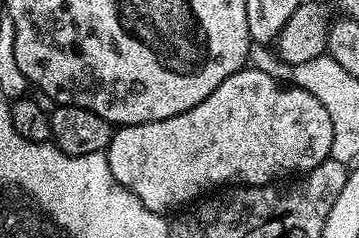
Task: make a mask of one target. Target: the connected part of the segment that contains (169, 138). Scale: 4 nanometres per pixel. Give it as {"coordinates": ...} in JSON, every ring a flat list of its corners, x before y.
{"coordinates":[[245,66,241,68,239,72,230,74,230,78,226,78,226,82,222,82,222,86,218,86,218,90,214,90,214,94,210,94,210,98,198,102,198,106,194,106,182,114,174,114,174,118,162,118,161,120,146,122,145,124,126,124,117,127,112,136,112,140,106,149,106,155,110,162,110,174,114,174,114,178,122,185,122,187,134,193,142,202,142,206,146,206,146,210,161,214,169,214,168,212,172,211,172,213,175,213,181,206,188,206,193,202,199,201,205,194,211,193,221,186,255,186,257,184,271,184,277,179,275,176,284,176,280,178,288,178,293,174,310,172,314,166,318,166,322,161,329,159,331,154,331,142,333,139,334,129,331,126,330,116,329,114,326,114,325,107,318,102,317,98,314,98,314,95,307,93,306,90,298,87,285,86,280,81,270,77,269,74,263,73,262,70,258,70,251,66]]}

